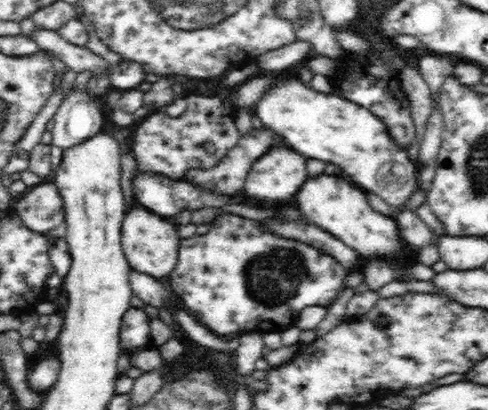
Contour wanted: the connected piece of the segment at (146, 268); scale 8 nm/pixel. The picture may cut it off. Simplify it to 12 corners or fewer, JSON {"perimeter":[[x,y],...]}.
{"perimeter":[[131,206],[121,244],[133,270],[169,277],[176,224]]}

